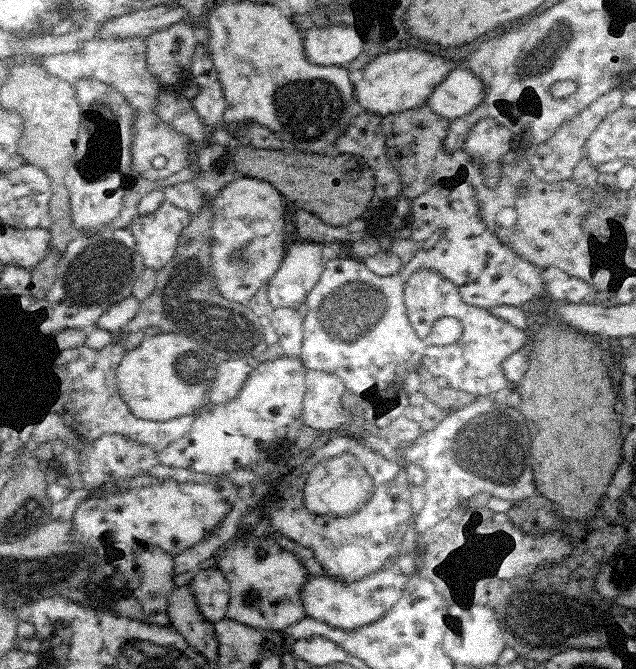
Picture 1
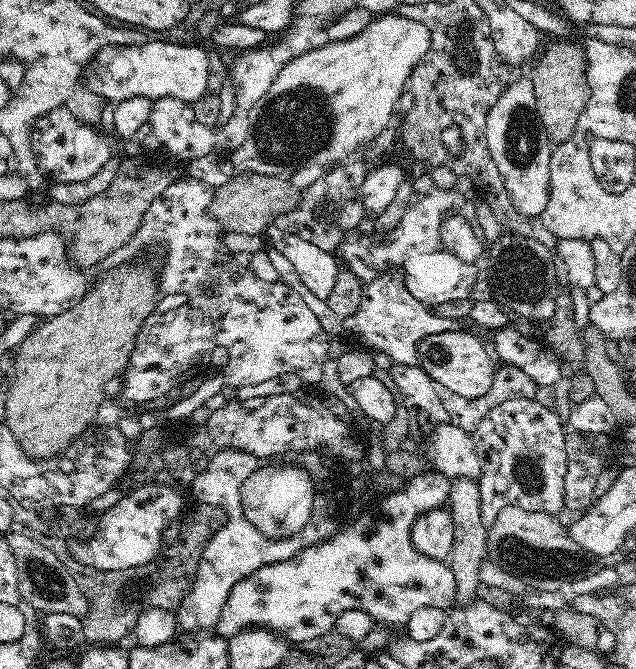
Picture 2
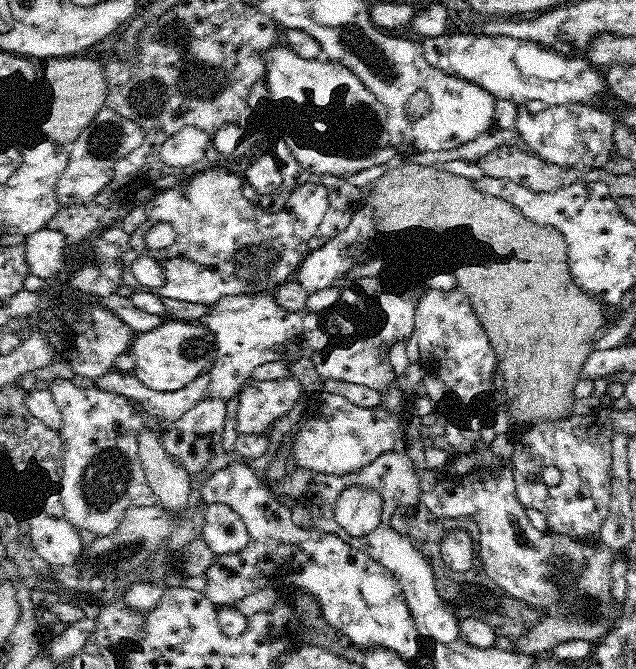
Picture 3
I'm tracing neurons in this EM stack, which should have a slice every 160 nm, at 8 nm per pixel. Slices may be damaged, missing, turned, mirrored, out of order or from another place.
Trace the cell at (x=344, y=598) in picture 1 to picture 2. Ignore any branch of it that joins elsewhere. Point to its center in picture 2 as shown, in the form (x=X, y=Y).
(x=255, y=649)

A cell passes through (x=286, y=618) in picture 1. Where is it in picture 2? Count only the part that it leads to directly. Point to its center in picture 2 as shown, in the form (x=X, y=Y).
(x=376, y=569)

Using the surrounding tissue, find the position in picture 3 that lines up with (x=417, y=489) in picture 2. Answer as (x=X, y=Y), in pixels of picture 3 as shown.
(x=229, y=489)

